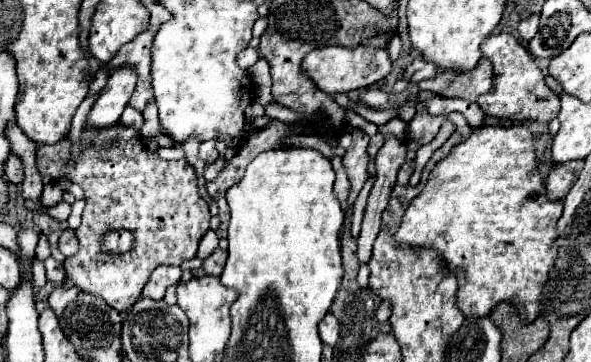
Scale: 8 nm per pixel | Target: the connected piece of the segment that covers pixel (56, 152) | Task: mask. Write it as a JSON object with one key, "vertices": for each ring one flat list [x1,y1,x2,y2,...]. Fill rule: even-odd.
{"vertices":[[122,123,109,129,85,126,81,159,73,161,70,150,71,143,67,139,37,149,37,169,41,175,51,175,53,179,69,175,71,181,85,191,87,207,81,225,75,229,79,251,65,261,67,277,83,291,105,299,109,307,125,311,139,299,141,289,155,267,181,265,181,261,195,257,199,239,209,229,211,215,207,201,199,197,195,171,185,159,159,159,143,145,138,131],[107,149,111,149,111,153,103,155],[111,229,129,229,135,235,129,253,111,257,97,251,97,239]]}

